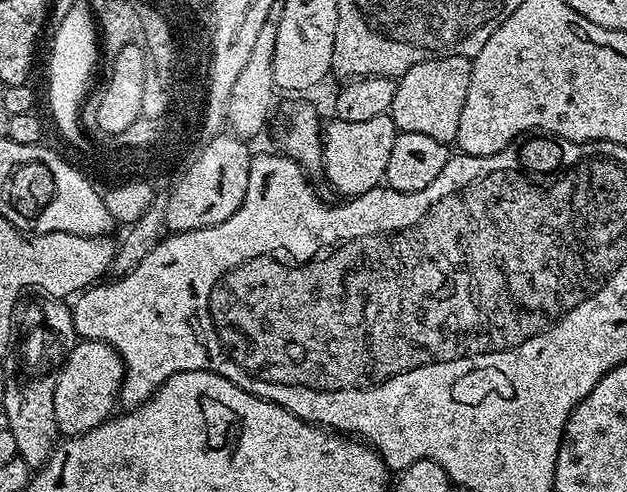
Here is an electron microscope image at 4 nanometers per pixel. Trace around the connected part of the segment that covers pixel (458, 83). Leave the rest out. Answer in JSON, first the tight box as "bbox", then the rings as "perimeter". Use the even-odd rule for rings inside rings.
{"bbox":[390,55,472,145],"perimeter":[[[441,55],[414,63],[404,75],[398,76],[390,116],[400,132],[425,133],[433,141],[451,145],[459,138],[461,109],[469,97],[472,60],[456,55]]]}

